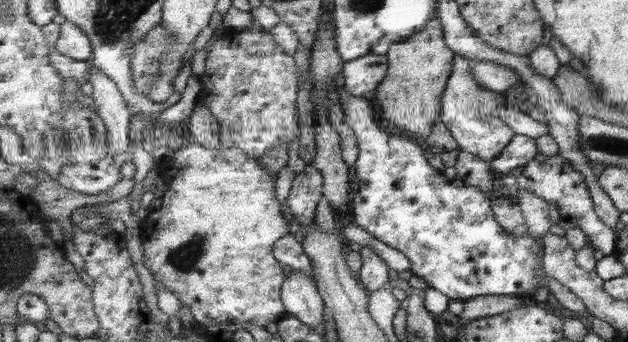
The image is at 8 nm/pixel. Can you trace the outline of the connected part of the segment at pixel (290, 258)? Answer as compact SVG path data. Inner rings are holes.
M293 234L282 237L274 245L274 256L283 268L299 270L314 277L312 259L306 254L304 245Z

